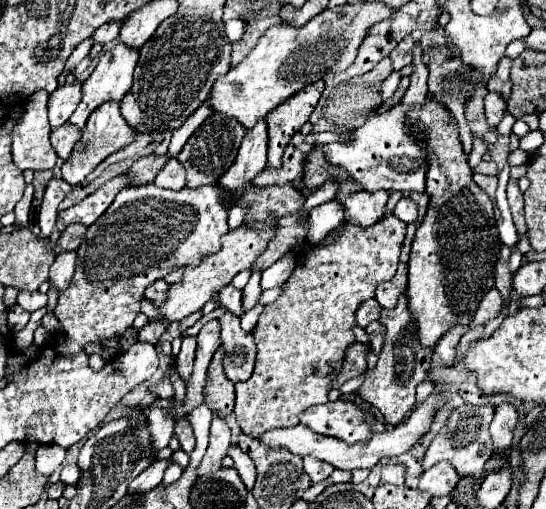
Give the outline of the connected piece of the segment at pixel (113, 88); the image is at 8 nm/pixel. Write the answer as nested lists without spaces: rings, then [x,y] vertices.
[[[118,44],[118,46],[114,46],[112,50],[108,50],[106,54],[102,54],[102,56],[100,56],[100,62],[98,62],[98,66],[94,68],[94,72],[90,74],[90,78],[84,80],[82,102],[78,104],[76,112],[72,114],[72,118],[70,118],[68,122],[74,124],[74,126],[78,126],[78,128],[82,128],[82,126],[86,124],[88,116],[90,116],[100,104],[104,104],[104,102],[108,102],[108,100],[120,102],[120,100],[126,96],[126,92],[130,90],[130,86],[132,86],[132,72],[134,72],[134,68],[136,68],[136,62],[138,62],[138,50],[132,50],[132,48],[128,48],[128,46],[122,46],[122,44]]]

